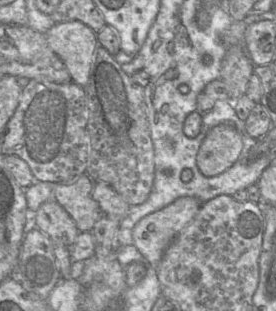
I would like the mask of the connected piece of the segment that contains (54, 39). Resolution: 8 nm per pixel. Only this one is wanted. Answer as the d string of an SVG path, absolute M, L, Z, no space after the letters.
M79 21L55 23L46 33L52 51L63 61L74 83L85 87L98 47L97 33Z

